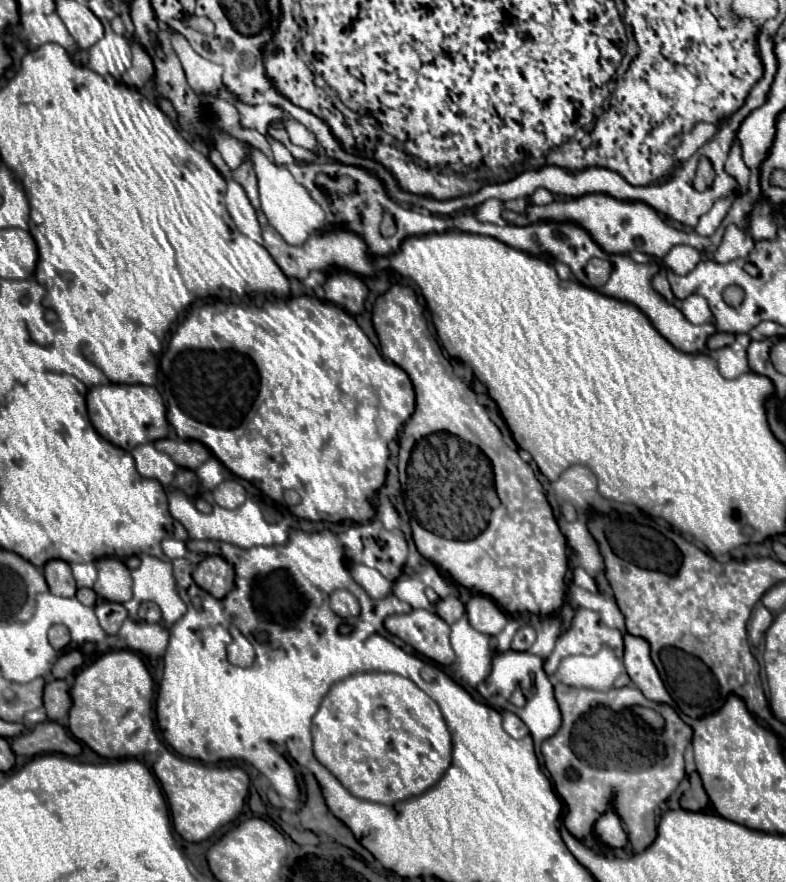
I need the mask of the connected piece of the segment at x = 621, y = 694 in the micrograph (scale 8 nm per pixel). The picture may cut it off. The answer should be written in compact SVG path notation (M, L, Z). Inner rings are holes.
M562 682L554 684L554 694L562 712L562 726L560 730L542 744L544 764L554 780L554 788L566 804L566 818L564 824L572 836L578 840L592 840L592 826L596 818L612 804L622 818L628 838L630 850L622 854L642 852L650 846L650 836L656 834L656 806L666 802L670 794L678 788L680 780L686 776L684 772L684 750L690 744L692 728L680 720L668 704L658 704L648 700L636 686L612 688L608 692L594 692L590 688L570 688ZM632 706L648 706L664 718L664 732L656 732L650 724L646 724L640 716L636 716L630 708Z

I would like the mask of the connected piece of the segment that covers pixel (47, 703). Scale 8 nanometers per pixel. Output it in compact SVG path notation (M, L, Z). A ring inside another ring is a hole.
M50 680L44 686L44 708L50 720L60 720L70 710L68 684L64 680Z

